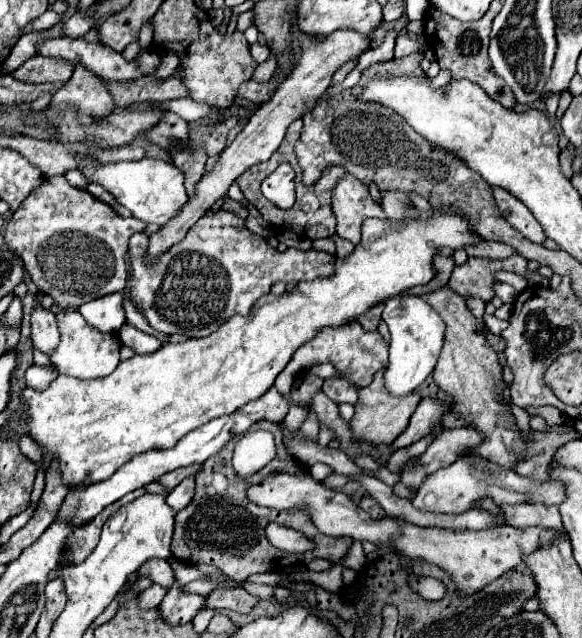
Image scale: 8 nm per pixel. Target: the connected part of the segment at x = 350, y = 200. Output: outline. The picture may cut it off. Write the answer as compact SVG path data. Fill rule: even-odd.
M347 174L333 196L333 212L337 218L337 234L355 246L361 242L361 224L367 218L387 218L381 206L371 198L369 188Z

